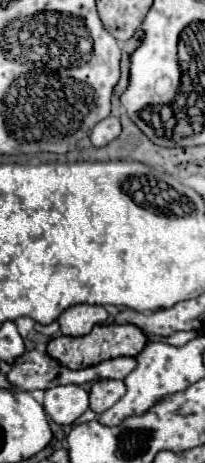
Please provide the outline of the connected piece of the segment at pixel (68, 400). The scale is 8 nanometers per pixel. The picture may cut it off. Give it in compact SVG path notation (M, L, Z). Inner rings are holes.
M77 384L53 386L45 390L43 408L55 424L73 424L89 408L89 396Z

